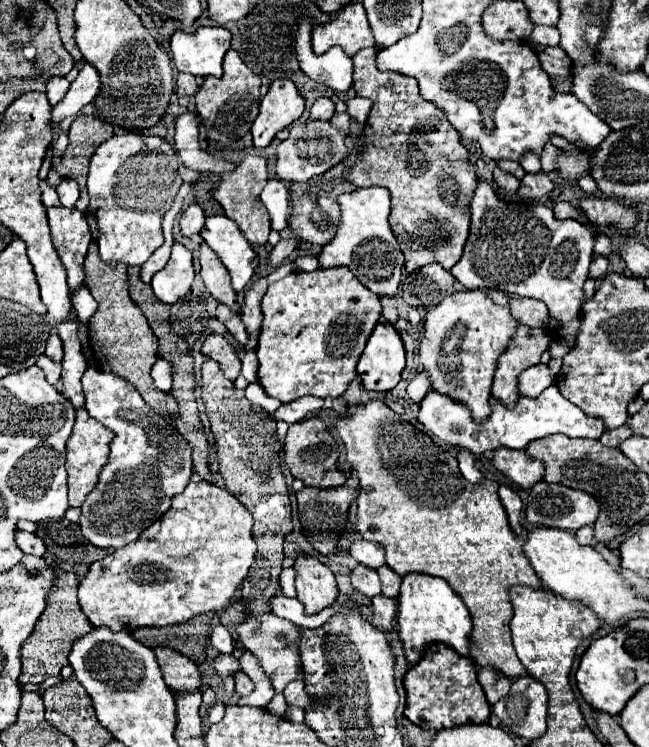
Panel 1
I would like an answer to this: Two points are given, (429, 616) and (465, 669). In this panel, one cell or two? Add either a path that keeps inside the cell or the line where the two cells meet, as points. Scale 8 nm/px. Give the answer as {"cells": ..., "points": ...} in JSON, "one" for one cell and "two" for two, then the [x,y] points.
{"cells":"two","points":[[411,666],[418,663],[429,644],[444,643],[444,645],[455,649],[460,655],[469,656]]}

